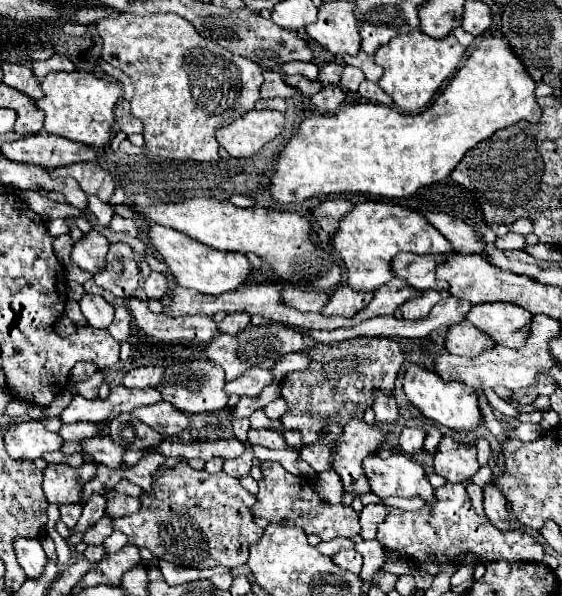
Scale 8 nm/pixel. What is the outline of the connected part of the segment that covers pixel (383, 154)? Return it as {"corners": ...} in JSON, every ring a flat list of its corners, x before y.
{"corners":[[501,35,487,37,481,45,471,53,465,65,453,75,447,87,437,95,437,99,421,113,401,113,399,109,359,103,359,105,341,105,339,113,333,115,311,115,301,121,295,135,287,141,283,151,279,153,277,165,271,175,269,195,281,203,301,203,305,199,317,195,359,195,369,193,387,199,401,199,413,195,419,187,431,185,451,175,453,167,457,167,459,159,469,151,469,147,477,145,481,139,493,135,493,131,509,127,521,119,537,121,541,117,541,107,535,101,535,83,525,75,525,67,521,61,509,51,509,43,501,39]]}

